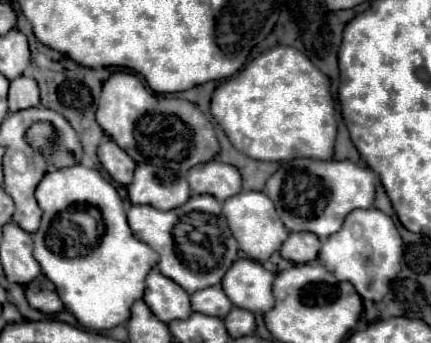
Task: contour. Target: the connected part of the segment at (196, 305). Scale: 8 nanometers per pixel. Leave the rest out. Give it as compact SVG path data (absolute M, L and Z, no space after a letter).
M213 285L213 287L207 287L207 289L193 293L191 295L191 307L193 307L193 311L223 319L233 309L233 303L229 301L229 297L221 289L221 285Z

